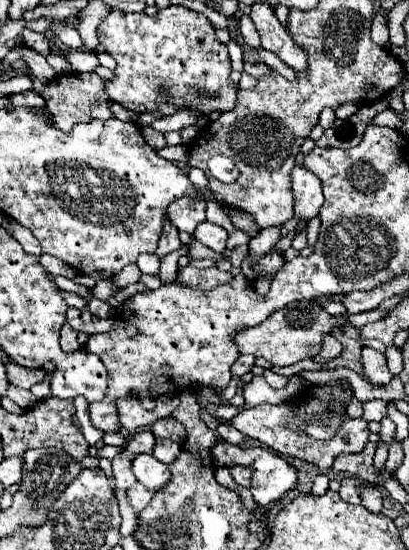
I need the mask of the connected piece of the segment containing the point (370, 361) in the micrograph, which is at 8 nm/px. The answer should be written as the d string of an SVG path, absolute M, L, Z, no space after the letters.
M364 346L361 351L361 363L364 366L364 372L366 372L366 380L370 384L388 384L392 374L386 366L386 356L374 348L368 348Z

